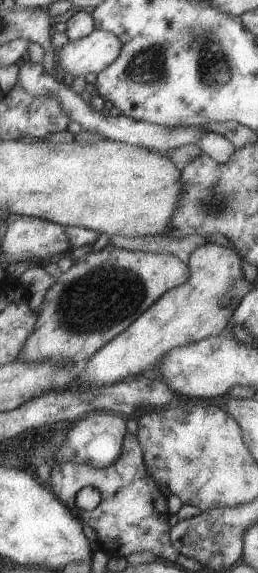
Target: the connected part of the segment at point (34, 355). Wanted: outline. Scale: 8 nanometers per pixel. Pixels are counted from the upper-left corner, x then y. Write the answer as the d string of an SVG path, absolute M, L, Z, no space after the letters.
M107 245L98 252L87 253L73 262L67 272L57 275L57 282L51 285L43 308L38 312L33 334L23 344L19 359L25 362L45 362L51 358L65 362L79 362L91 358L105 344L121 334L140 314L143 314L165 292L187 282L189 266L175 254L165 252L131 252Z

